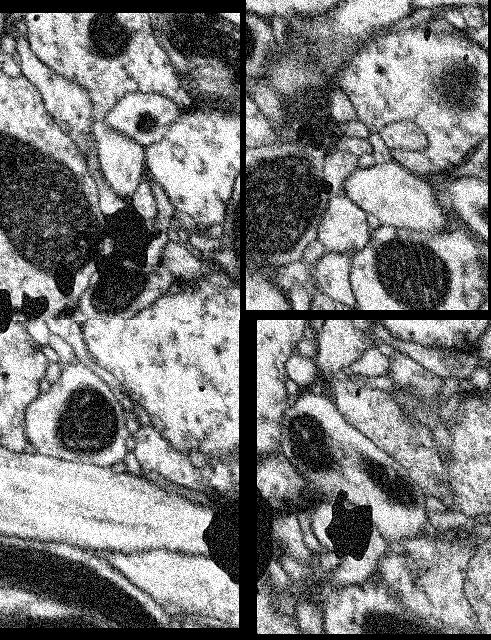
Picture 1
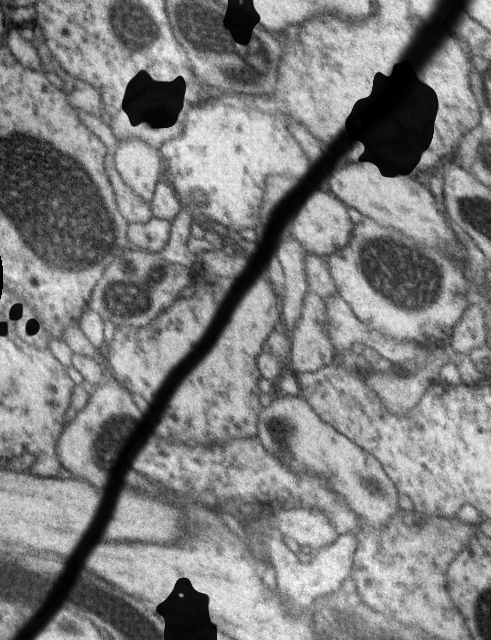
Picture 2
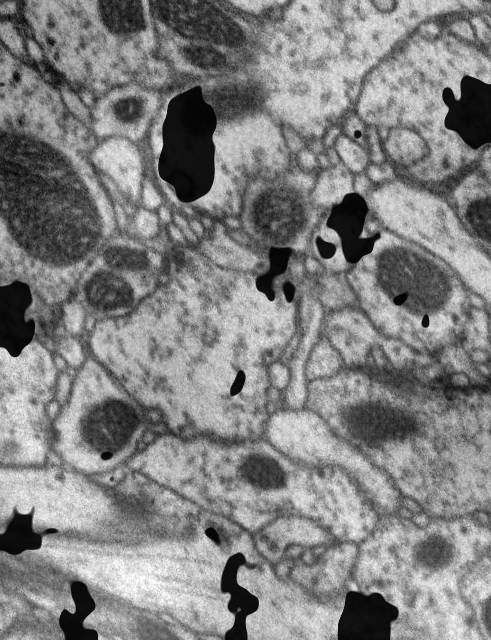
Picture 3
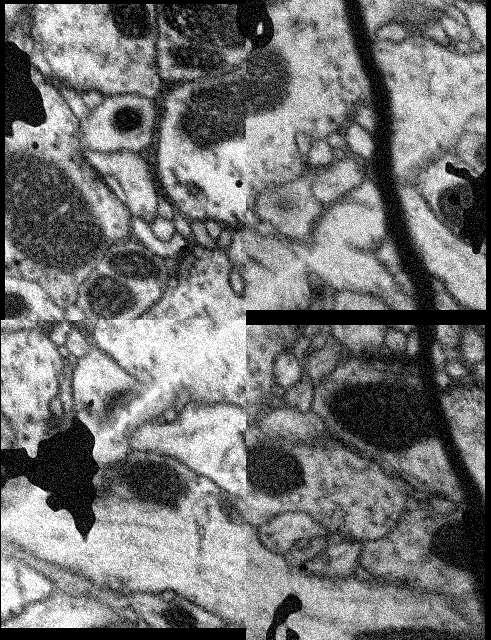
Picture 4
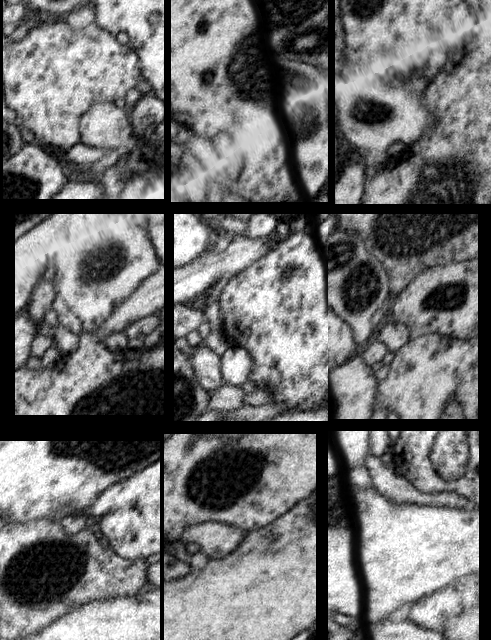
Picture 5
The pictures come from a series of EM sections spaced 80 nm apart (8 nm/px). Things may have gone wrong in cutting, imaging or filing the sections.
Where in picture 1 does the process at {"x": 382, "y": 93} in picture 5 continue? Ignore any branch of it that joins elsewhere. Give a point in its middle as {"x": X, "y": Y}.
{"x": 146, "y": 118}

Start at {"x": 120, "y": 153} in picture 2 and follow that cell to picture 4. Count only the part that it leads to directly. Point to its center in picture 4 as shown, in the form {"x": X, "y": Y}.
{"x": 129, "y": 171}

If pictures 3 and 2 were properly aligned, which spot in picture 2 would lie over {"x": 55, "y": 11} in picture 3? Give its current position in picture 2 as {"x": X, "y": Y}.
{"x": 67, "y": 19}

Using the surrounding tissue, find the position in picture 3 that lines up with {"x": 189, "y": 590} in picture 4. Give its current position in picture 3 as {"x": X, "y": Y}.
{"x": 175, "y": 609}

